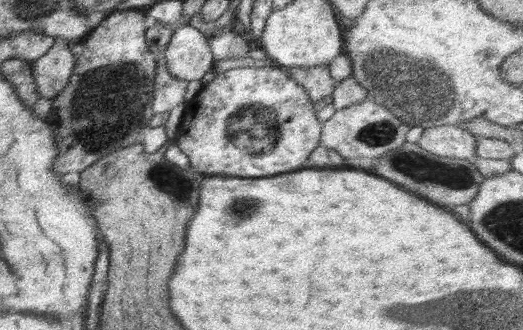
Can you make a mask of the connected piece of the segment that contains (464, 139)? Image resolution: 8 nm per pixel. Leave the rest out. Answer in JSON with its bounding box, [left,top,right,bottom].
[416,125,478,160]

